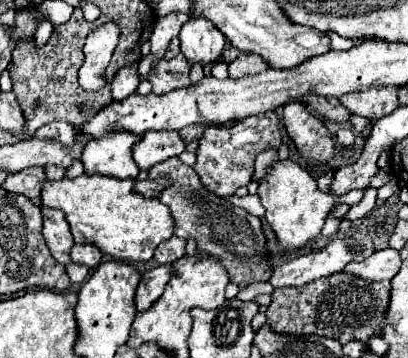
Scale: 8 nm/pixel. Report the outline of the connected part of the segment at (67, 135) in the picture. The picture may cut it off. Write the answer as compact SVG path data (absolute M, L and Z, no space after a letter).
M50 121L48 125L38 129L36 137L38 139L56 139L56 141L64 143L66 147L72 147L74 139L76 139L76 129L66 121Z

